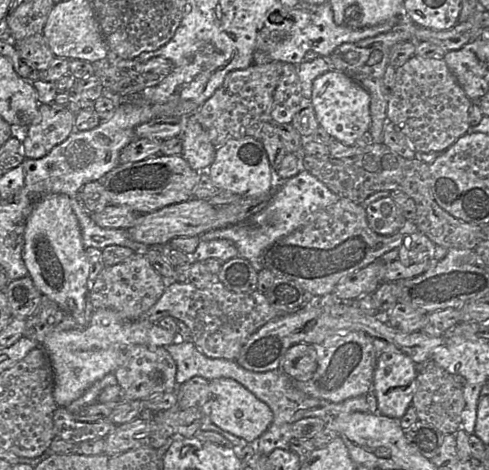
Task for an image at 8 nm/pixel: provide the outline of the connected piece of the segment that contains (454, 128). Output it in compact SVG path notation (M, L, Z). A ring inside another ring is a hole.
M413 55L396 68L395 84L388 97L387 120L402 132L418 153L442 153L457 139L469 132L470 106L473 103L457 82L443 58Z

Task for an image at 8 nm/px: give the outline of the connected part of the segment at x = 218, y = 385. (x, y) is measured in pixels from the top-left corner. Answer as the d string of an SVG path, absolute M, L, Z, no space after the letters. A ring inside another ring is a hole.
M217 378L210 381L207 408L211 421L216 426L248 443L257 441L273 421L273 413L268 405L231 378Z

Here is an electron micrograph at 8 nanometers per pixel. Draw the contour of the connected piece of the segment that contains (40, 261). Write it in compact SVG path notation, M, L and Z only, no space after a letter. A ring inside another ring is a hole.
M46 195L33 204L25 221L22 256L28 276L40 293L86 327L84 310L89 292L89 264L80 225L67 195Z

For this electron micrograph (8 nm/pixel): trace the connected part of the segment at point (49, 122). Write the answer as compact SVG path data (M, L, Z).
M42 103L39 113L22 142L25 157L30 159L44 157L74 130L75 114L65 105Z

